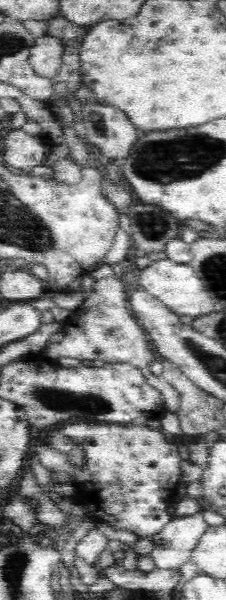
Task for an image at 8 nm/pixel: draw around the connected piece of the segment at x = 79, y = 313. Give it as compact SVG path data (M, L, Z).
M116 277L92 280L89 291L80 298L77 307L64 320L63 339L49 343L39 351L39 355L49 361L59 357L74 357L75 359L99 359L107 361L127 361L136 365L153 386L160 389L164 397L164 410L176 412L179 409L181 394L162 375L151 371L151 363L156 360L157 352L148 337L148 332L134 317L128 307L128 291L122 281Z

